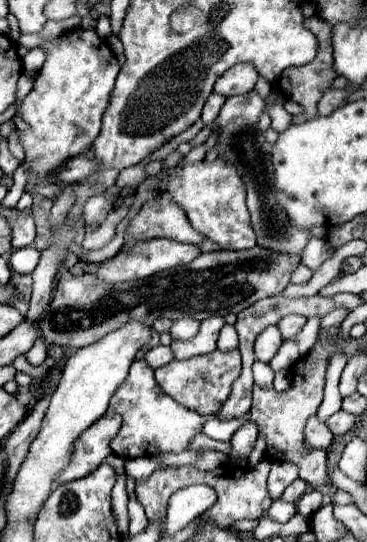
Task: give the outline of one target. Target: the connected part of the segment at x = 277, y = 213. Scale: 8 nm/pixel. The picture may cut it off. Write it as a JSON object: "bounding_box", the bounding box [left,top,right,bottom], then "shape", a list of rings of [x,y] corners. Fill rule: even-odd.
{"bounding_box":[209,92,311,256],"shape":[[[249,92],[245,96],[231,96],[225,100],[217,120],[209,128],[211,132],[217,130],[219,158],[233,164],[247,186],[247,208],[251,214],[251,226],[255,230],[257,246],[269,248],[273,252],[287,252],[289,256],[301,256],[307,242],[311,240],[311,234],[309,230],[291,224],[283,208],[279,208],[277,192],[273,186],[275,170],[271,164],[271,144],[265,140],[265,134],[259,130],[259,116],[263,114],[263,108],[265,102],[259,98],[257,92]]]}

